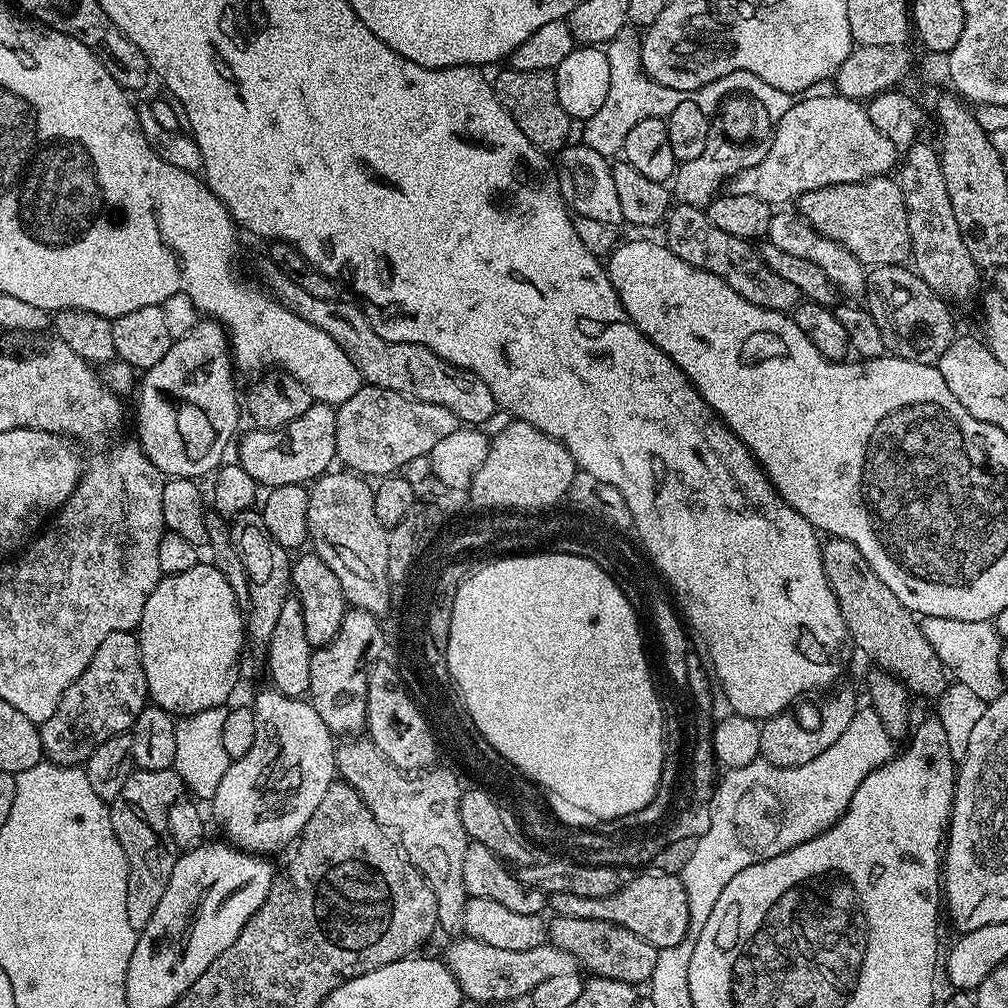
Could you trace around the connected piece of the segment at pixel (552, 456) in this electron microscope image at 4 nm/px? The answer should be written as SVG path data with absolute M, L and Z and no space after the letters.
M513 419L497 436L491 437L486 460L474 474L468 484L466 496L472 499L476 510L548 510L559 505L567 497L570 482L574 482L577 466L574 458L566 450L562 442L558 442L550 434L542 434L538 426L530 426L530 422Z

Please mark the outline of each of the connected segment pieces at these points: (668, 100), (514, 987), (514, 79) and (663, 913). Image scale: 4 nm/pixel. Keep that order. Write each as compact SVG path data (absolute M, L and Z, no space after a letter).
M625 26L618 30L616 37L606 45L610 58L610 94L606 94L602 110L598 110L598 114L594 114L589 120L583 121L583 143L588 144L590 150L598 150L598 154L609 158L615 157L623 149L626 134L637 122L642 122L642 118L665 119L678 107L682 98L678 90L654 82L643 72L640 66L641 39L641 33L635 27Z
M466 935L453 940L456 941L442 953L442 959L454 974L461 993L480 1004L511 1002L550 978L571 981L572 975L578 972L574 957L547 942L534 950L497 950L495 946L486 946L486 942L478 942Z
M508 66L505 72L494 76L494 87L498 102L502 102L506 114L514 118L518 130L530 138L535 148L545 154L556 154L569 143L568 135L573 119L566 114L566 110L562 110L562 102L558 102L555 71L514 70Z
M644 870L633 880L625 879L614 894L606 898L582 898L579 894L554 894L550 897L550 908L555 915L568 918L598 918L598 922L614 922L626 926L630 934L638 934L650 946L658 950L678 946L688 936L690 906L686 902L686 890L679 875L662 873L655 870Z

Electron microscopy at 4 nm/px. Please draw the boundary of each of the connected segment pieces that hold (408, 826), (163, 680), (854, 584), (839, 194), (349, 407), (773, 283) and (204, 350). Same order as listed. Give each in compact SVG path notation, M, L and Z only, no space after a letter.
M344 738L336 745L339 779L360 795L383 828L394 833L408 861L426 878L436 895L439 927L460 934L464 931L462 914L469 898L462 882L462 861L470 843L462 826L462 814L458 814L462 785L460 776L447 766L436 767L429 767L423 774L409 774L390 763L367 738Z
M201 562L182 574L160 579L150 598L146 598L138 639L151 703L176 718L229 703L227 700L231 698L236 679L240 676L240 651L246 648L246 620L242 606L234 598L234 590L230 590L230 582L226 582L224 575L211 562Z
M833 536L825 539L822 566L826 570L830 590L834 590L834 598L838 598L838 610L842 610L851 643L855 647L857 644L876 663L873 665L879 671L888 672L900 680L909 693L939 698L946 687L944 664L938 654L934 654L934 646L922 638L917 617L902 606L902 602L894 598L890 586L886 586L886 582L870 570L870 562L862 558L862 550L846 538Z
M871 176L869 180L859 180L838 186L826 186L822 190L812 190L802 194L798 201L798 211L826 238L846 246L854 258L866 266L877 264L904 264L910 256L910 230L906 222L906 206L899 183L888 176Z
M364 384L351 398L346 398L336 408L336 425L334 426L334 446L336 460L345 469L351 470L365 478L383 478L399 473L406 466L406 462L419 456L427 456L447 438L454 434L461 422L446 406L434 406L434 402L418 402L414 398L406 398L402 394L394 394L394 390L382 390L373 384Z
M677 203L669 211L662 231L663 243L671 252L678 254L682 262L690 262L690 266L722 278L722 282L726 282L730 290L738 290L738 294L742 294L746 302L754 302L754 306L762 306L766 310L787 313L791 313L792 309L801 303L798 286L786 282L786 278L778 278L778 274L774 274L774 270L770 270L766 262L760 260L760 253L753 241L734 238L734 234L718 230L718 226L710 222L704 208Z
M202 318L186 334L186 338L173 340L170 350L162 362L150 366L139 377L136 396L136 432L140 449L158 466L165 477L181 476L196 480L215 473L225 459L224 451L228 443L237 435L236 427L242 420L242 404L236 401L236 384L232 381L234 357L228 342L228 334L223 324L211 318Z

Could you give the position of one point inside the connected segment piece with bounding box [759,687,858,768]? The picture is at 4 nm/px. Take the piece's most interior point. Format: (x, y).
(784, 742)

